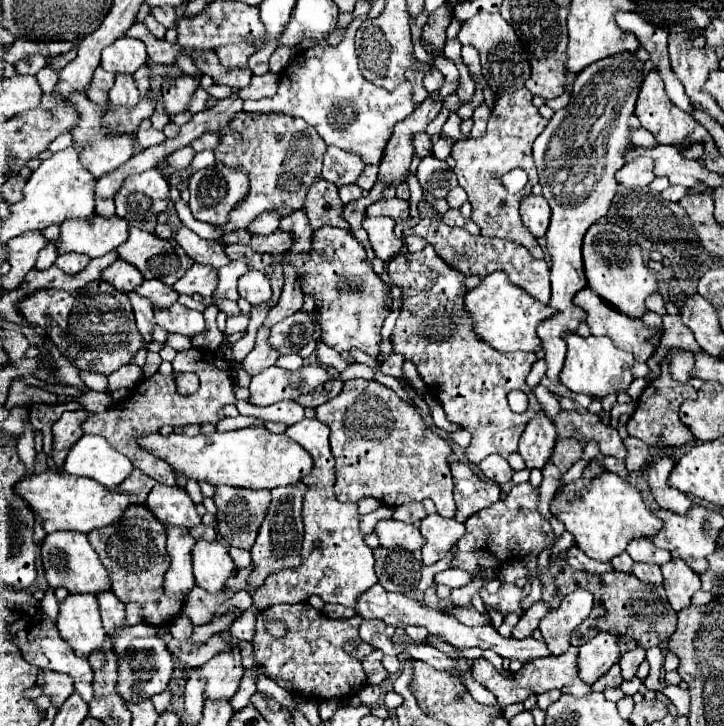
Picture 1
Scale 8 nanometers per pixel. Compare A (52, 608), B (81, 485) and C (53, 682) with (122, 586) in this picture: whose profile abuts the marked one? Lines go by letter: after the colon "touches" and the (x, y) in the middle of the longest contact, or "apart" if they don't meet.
A: apart
B: touches (111, 523)
C: apart

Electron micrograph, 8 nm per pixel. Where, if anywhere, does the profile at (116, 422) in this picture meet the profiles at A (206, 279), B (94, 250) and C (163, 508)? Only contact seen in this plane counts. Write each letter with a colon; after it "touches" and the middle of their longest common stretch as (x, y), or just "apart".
A: apart
B: apart
C: touches (165, 483)

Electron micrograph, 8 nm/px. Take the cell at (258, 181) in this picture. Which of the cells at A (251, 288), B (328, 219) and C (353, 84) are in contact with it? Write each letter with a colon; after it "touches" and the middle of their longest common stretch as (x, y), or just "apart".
A: apart
B: touches (308, 191)
C: touches (292, 117)

